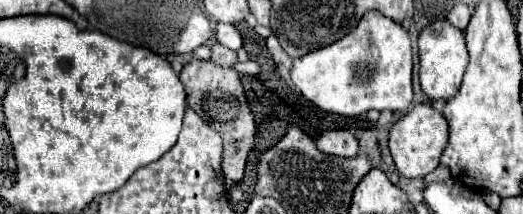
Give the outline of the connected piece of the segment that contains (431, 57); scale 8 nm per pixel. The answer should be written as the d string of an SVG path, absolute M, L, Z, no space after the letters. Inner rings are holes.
M437 20L423 28L419 34L419 58L421 58L421 88L433 100L449 100L457 94L469 56L465 46L465 32L455 28L449 20Z

